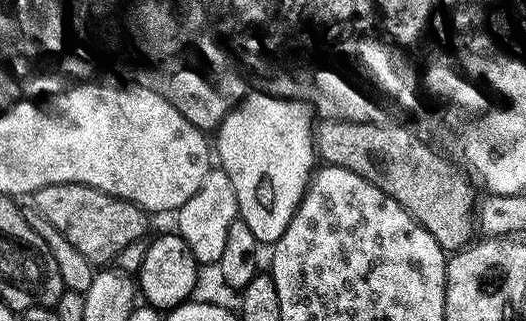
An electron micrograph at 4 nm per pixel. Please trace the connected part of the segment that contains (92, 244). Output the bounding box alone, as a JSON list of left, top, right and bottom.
[32,183,147,265]

